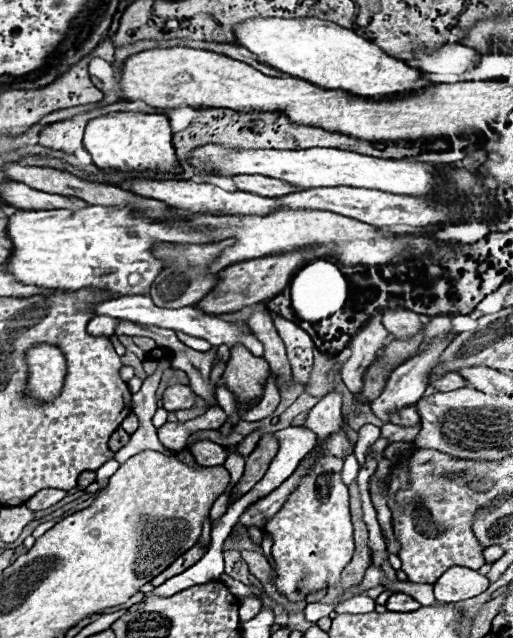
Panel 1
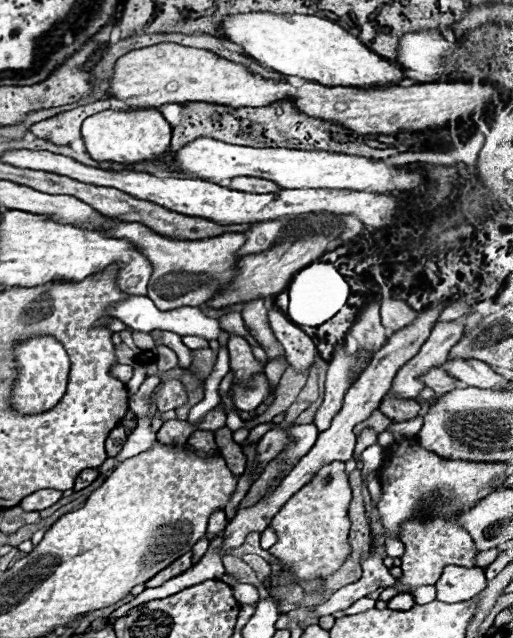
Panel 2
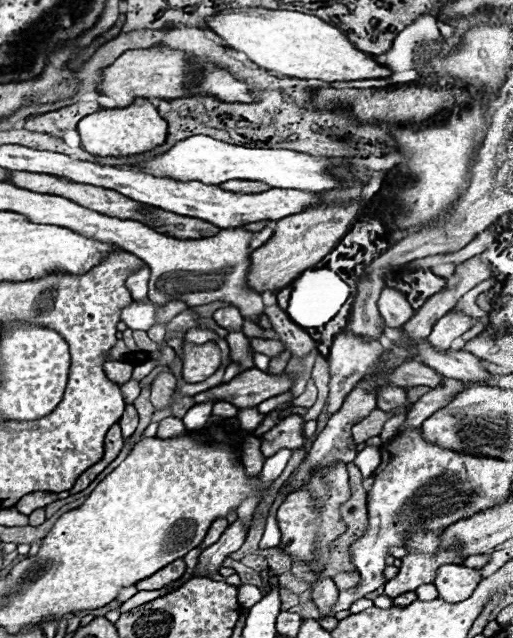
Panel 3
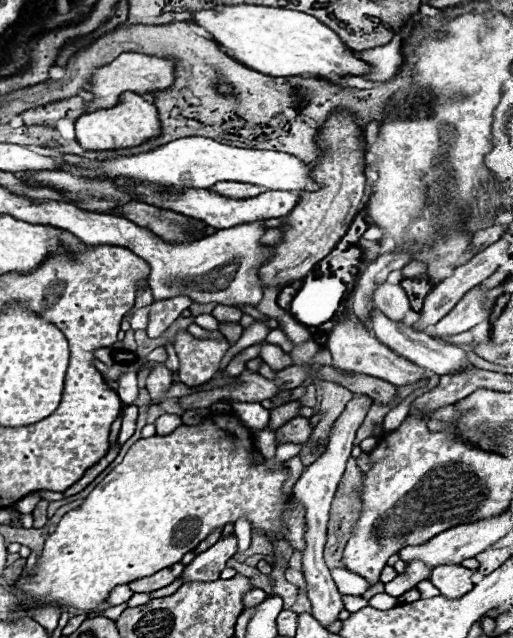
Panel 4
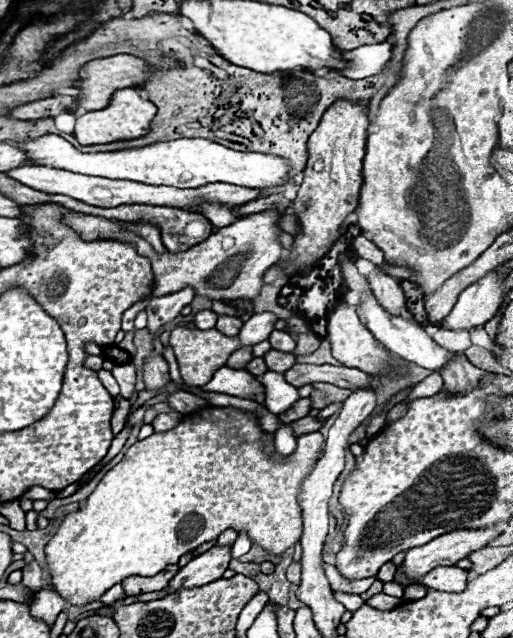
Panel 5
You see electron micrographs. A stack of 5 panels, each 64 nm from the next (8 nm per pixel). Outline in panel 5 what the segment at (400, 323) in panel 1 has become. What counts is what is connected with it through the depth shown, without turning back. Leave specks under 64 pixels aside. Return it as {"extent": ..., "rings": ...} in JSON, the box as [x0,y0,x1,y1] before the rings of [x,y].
{"extent":[355,257,406,314],"rings":[[[357,257],[355,265],[362,275],[368,275],[370,288],[372,288],[376,300],[382,304],[382,308],[386,308],[392,314],[402,314],[406,310],[404,292],[392,276],[384,274],[378,266],[363,258]]]}

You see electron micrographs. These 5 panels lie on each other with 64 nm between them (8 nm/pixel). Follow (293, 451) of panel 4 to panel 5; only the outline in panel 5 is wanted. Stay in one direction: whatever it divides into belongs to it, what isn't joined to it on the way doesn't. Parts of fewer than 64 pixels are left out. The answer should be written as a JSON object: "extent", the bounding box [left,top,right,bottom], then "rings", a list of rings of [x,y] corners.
{"extent":[274,424,296,454],"rings":[[[284,424],[282,428],[278,428],[274,432],[276,438],[276,450],[280,454],[292,454],[292,450],[296,450],[296,438],[292,432],[292,424]]]}

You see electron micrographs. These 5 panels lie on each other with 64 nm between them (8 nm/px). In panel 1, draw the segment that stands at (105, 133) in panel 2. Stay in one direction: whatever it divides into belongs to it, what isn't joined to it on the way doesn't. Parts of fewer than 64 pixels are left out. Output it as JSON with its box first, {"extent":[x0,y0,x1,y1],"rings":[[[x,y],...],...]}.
{"extent":[84,112,180,172],"rings":[[[112,112],[94,118],[84,130],[84,148],[90,152],[96,166],[110,170],[158,170],[158,172],[180,172],[180,160],[172,146],[172,130],[164,114],[144,112]]]}

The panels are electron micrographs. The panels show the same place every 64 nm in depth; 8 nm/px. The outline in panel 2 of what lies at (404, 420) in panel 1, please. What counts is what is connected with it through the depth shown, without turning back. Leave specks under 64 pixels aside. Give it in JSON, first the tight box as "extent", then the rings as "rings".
{"extent":[380,394,420,422],"rings":[[[386,394],[384,400],[380,402],[380,410],[392,420],[392,422],[404,422],[410,420],[418,414],[420,404],[416,400],[404,400],[392,394]]]}

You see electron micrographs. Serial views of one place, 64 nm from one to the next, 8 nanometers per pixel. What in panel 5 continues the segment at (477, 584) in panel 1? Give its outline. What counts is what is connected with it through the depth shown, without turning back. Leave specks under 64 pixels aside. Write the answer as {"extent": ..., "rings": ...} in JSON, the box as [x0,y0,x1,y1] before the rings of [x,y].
{"extent":[420,566,468,592],"rings":[[[438,566],[420,580],[420,584],[442,592],[462,592],[466,588],[466,582],[468,570],[456,566]]]}

